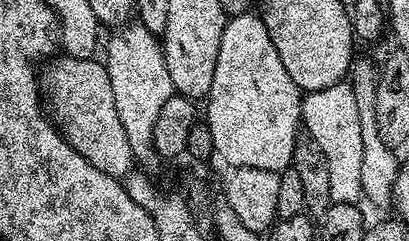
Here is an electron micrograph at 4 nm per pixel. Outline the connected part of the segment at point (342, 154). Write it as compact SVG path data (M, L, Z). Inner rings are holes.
M342 79L335 82L331 87L306 92L301 98L301 125L310 140L322 152L323 159L326 160L327 172L330 175L330 202L337 197L337 193L341 193L341 197L359 197L361 172L363 171L363 151L365 148L363 147L359 107L353 94L352 84L348 80Z

